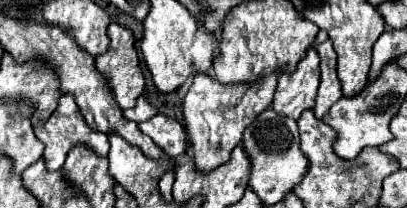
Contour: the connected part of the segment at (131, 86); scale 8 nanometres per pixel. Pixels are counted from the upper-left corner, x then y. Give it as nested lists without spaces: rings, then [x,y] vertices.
[[[110,24],[108,38],[110,46],[102,56],[96,56],[96,68],[104,74],[118,106],[126,110],[132,108],[136,98],[142,94],[144,76],[138,66],[132,32],[120,24]]]

